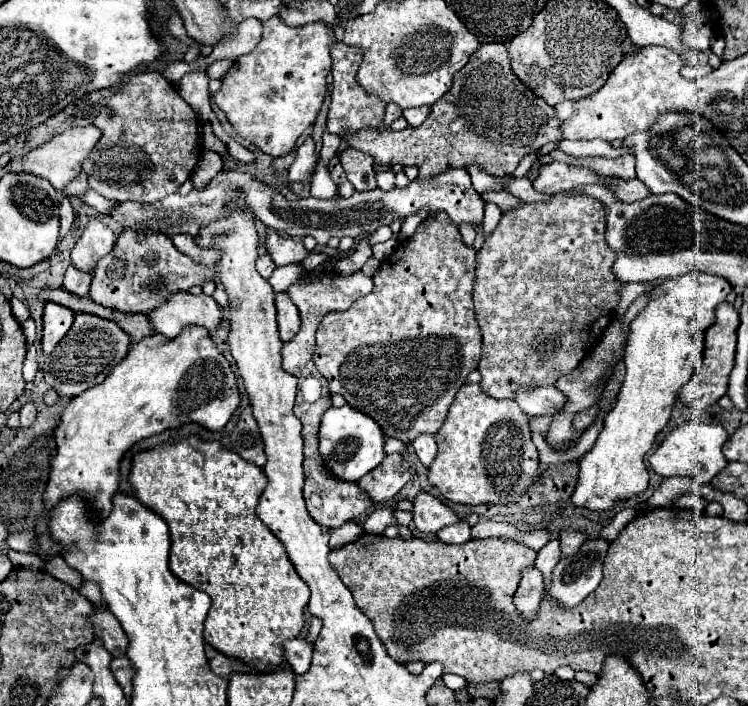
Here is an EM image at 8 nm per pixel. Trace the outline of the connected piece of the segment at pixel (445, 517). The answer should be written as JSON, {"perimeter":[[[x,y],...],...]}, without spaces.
{"perimeter":[[[420,492],[414,500],[414,524],[424,534],[438,534],[442,528],[456,524],[458,516],[438,498]]]}

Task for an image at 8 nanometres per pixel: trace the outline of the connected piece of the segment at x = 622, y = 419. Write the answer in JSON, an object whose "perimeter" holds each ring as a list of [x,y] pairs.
{"perimeter":[[[694,270],[684,276],[668,278],[650,292],[650,300],[648,300],[646,308],[642,312],[638,312],[638,316],[630,324],[630,336],[628,336],[626,354],[624,354],[626,376],[624,376],[622,388],[618,392],[616,406],[606,416],[604,428],[602,428],[598,440],[594,442],[592,450],[580,458],[580,476],[578,476],[576,490],[572,494],[572,502],[576,506],[588,508],[592,512],[606,512],[606,510],[612,510],[618,502],[638,498],[646,492],[646,488],[650,484],[650,474],[646,470],[644,456],[652,448],[656,434],[670,420],[670,412],[676,402],[676,390],[682,388],[690,380],[694,364],[700,362],[706,328],[714,322],[714,310],[718,304],[722,304],[726,300],[730,290],[732,290],[732,286],[726,278]]]}

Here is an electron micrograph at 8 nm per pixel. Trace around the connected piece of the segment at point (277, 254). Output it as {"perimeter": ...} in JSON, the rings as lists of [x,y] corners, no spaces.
{"perimeter":[[[276,230],[266,232],[266,248],[276,262],[276,266],[288,266],[288,264],[302,264],[312,252],[304,248],[302,242],[296,242],[292,238],[278,236]]]}

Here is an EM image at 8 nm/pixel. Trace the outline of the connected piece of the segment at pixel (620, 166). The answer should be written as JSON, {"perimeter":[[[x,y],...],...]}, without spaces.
{"perimeter":[[[552,150],[550,160],[566,162],[568,166],[578,166],[578,168],[588,168],[594,170],[596,174],[606,174],[606,176],[620,176],[624,180],[634,178],[634,156],[624,154],[618,158],[572,158],[560,150]]]}

